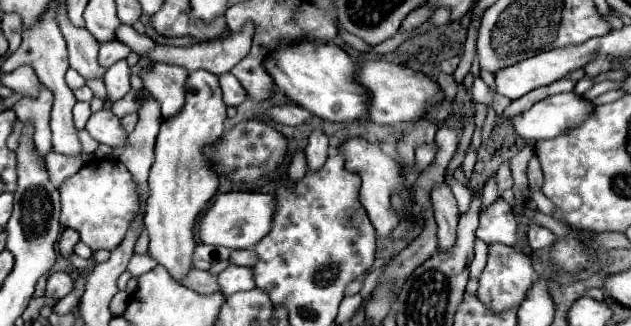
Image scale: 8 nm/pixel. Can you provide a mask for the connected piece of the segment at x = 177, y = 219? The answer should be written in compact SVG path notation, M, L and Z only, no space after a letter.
M192 71L186 85L186 105L180 115L162 121L156 137L156 161L150 169L150 195L146 201L144 225L150 237L148 255L164 265L172 279L182 285L186 275L194 269L194 227L198 217L206 211L208 201L218 189L218 175L210 169L202 147L218 141L224 131L226 105L222 101L218 77L208 71Z

